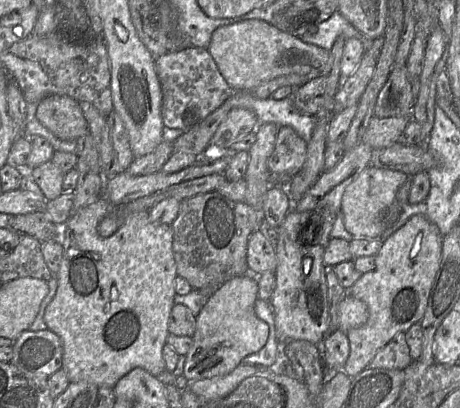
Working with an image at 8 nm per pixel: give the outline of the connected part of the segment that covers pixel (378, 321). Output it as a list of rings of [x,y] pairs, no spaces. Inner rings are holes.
[[[412,216],[383,241],[375,255],[374,269],[362,274],[348,289],[350,295],[367,305],[369,313],[364,325],[347,331],[350,352],[343,371],[348,376],[355,377],[368,368],[377,352],[397,333],[406,332],[413,324],[420,323],[440,267],[443,237],[437,225],[426,216]]]

